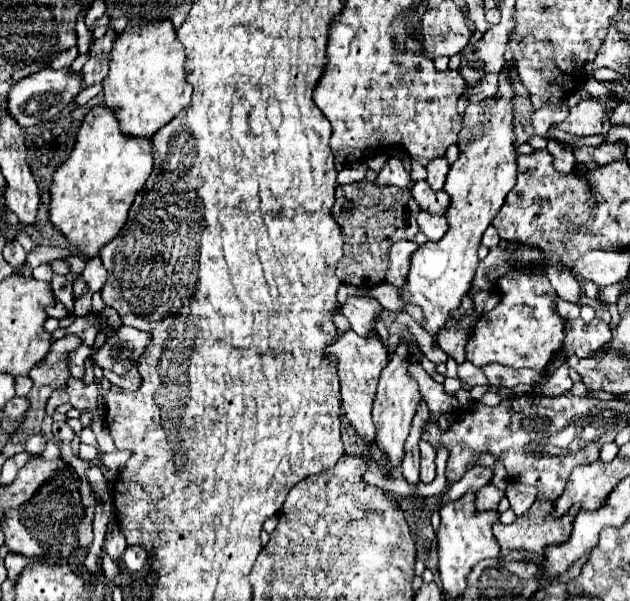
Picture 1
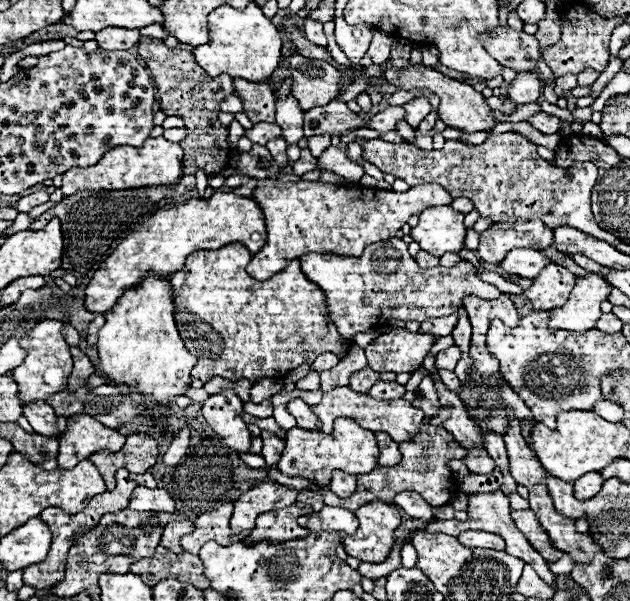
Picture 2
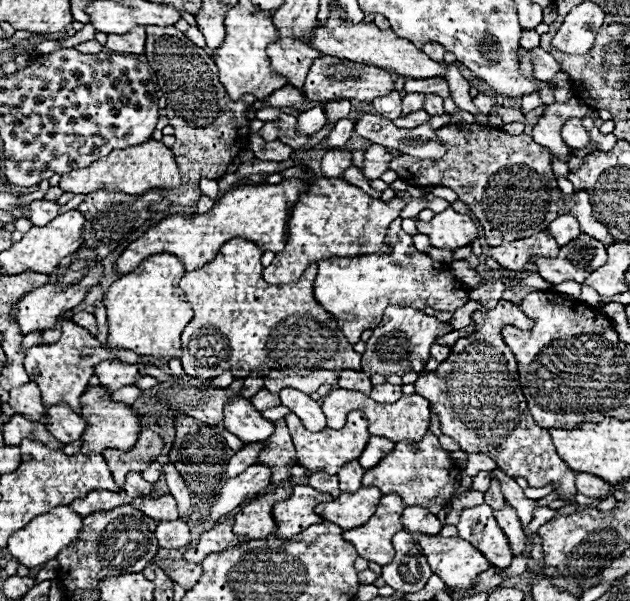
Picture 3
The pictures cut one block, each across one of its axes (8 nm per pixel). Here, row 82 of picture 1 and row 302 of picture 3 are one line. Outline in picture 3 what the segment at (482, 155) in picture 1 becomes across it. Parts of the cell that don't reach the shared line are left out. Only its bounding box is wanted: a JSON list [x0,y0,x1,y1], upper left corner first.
[416,300,578,500]

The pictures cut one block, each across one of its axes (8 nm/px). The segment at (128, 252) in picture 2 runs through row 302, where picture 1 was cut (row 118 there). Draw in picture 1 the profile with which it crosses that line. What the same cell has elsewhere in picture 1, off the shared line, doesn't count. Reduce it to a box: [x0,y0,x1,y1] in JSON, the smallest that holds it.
[48,106,152,258]

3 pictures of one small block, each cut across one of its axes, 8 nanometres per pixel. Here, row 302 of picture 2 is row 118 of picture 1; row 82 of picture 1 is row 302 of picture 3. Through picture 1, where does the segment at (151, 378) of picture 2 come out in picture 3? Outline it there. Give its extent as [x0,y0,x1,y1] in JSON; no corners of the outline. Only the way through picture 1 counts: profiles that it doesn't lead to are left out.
[104,254,194,362]

